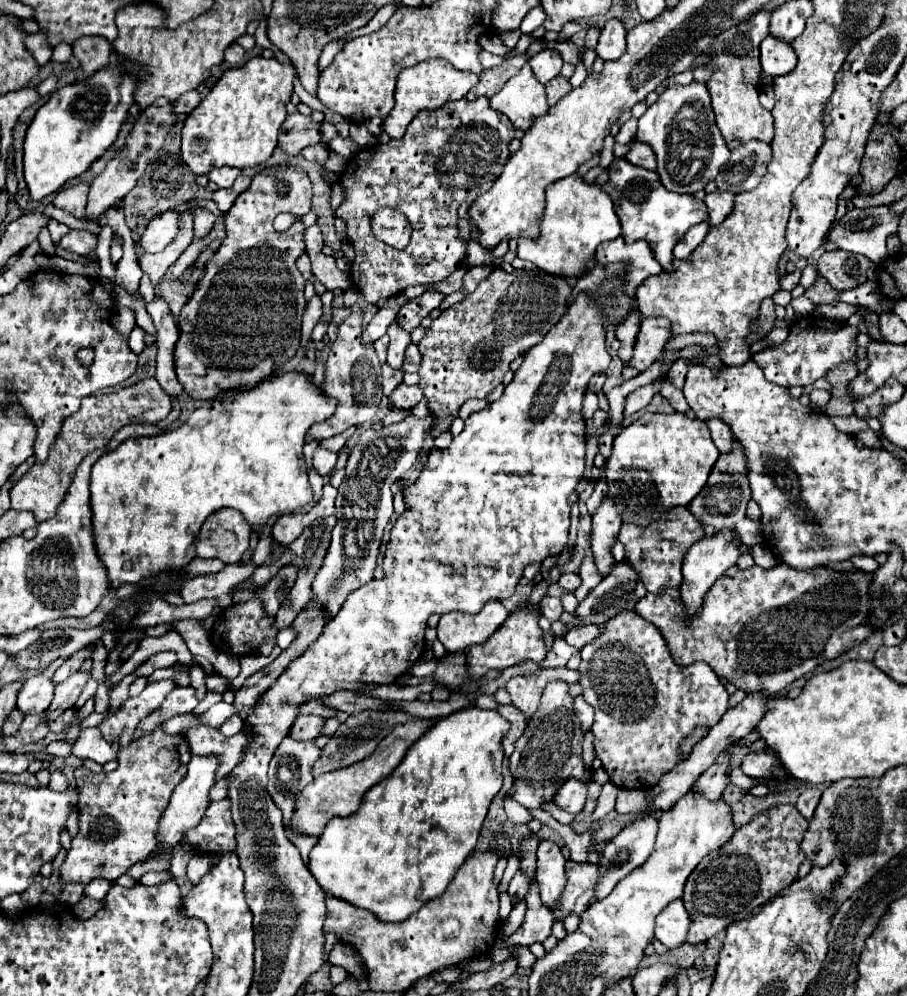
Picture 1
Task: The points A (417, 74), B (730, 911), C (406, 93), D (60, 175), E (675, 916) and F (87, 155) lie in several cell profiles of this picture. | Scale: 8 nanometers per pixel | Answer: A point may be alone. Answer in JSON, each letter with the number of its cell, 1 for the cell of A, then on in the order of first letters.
{"A":1,"B":2,"C":1,"D":3,"E":4,"F":3}

